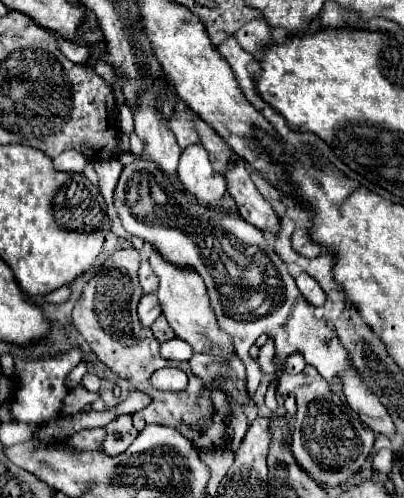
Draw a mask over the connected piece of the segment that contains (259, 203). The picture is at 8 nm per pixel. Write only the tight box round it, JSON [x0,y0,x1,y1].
[225,153,279,235]

